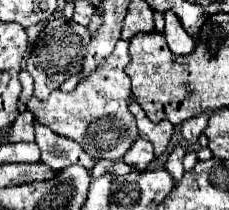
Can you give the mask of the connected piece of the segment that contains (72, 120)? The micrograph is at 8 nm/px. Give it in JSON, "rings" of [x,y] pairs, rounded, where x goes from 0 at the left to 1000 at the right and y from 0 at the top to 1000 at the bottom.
{"rings":[[[515,190],[498,248],[314,438],[236,429],[201,476],[131,467],[114,505],[157,552],[166,590],[210,600],[253,648],[341,676],[358,714],[410,762],[533,762],[541,724],[559,724],[559,705],[603,657],[594,571],[559,514],[559,495],[585,476],[568,438],[568,371],[541,343],[559,295],[559,200]]]}

